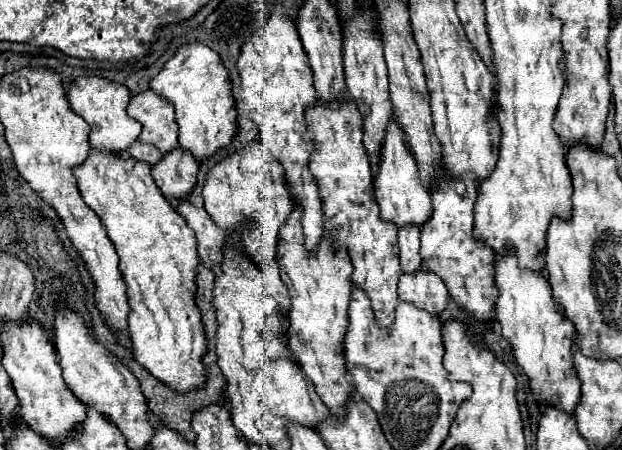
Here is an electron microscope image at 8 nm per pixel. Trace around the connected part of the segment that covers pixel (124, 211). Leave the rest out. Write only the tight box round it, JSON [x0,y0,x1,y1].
[73,149,205,391]

